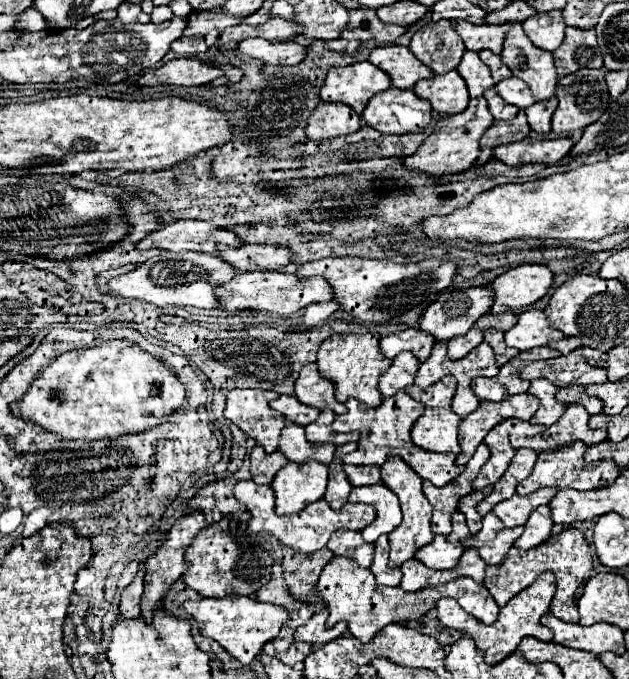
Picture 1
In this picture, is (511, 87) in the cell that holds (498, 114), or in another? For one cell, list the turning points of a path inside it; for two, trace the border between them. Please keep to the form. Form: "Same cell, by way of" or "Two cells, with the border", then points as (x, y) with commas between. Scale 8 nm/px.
Two cells, with the border (495, 87), (495, 90), (499, 93), (499, 96), (505, 102), (518, 106), (520, 109)

